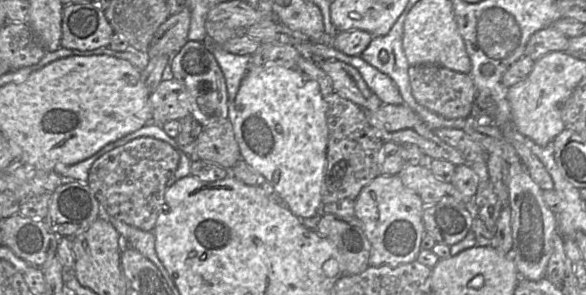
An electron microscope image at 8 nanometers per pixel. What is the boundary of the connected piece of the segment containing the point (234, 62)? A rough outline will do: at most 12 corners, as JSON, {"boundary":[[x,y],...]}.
{"boundary":[[208,35],[203,42],[224,74],[228,119],[236,118],[234,101],[253,55],[236,55]]}

